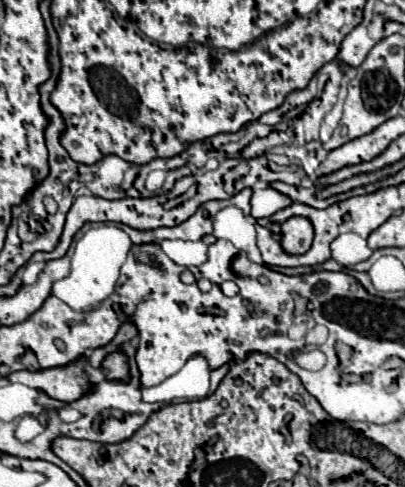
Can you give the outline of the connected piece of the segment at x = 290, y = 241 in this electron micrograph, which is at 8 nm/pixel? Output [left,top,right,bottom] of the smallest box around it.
[281,216,313,254]

